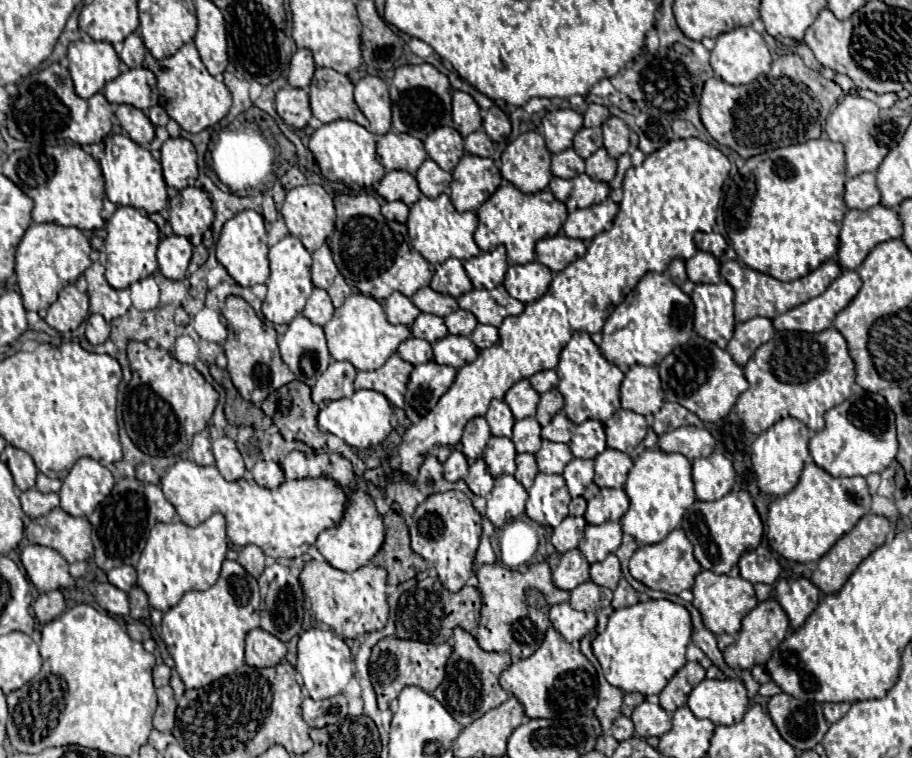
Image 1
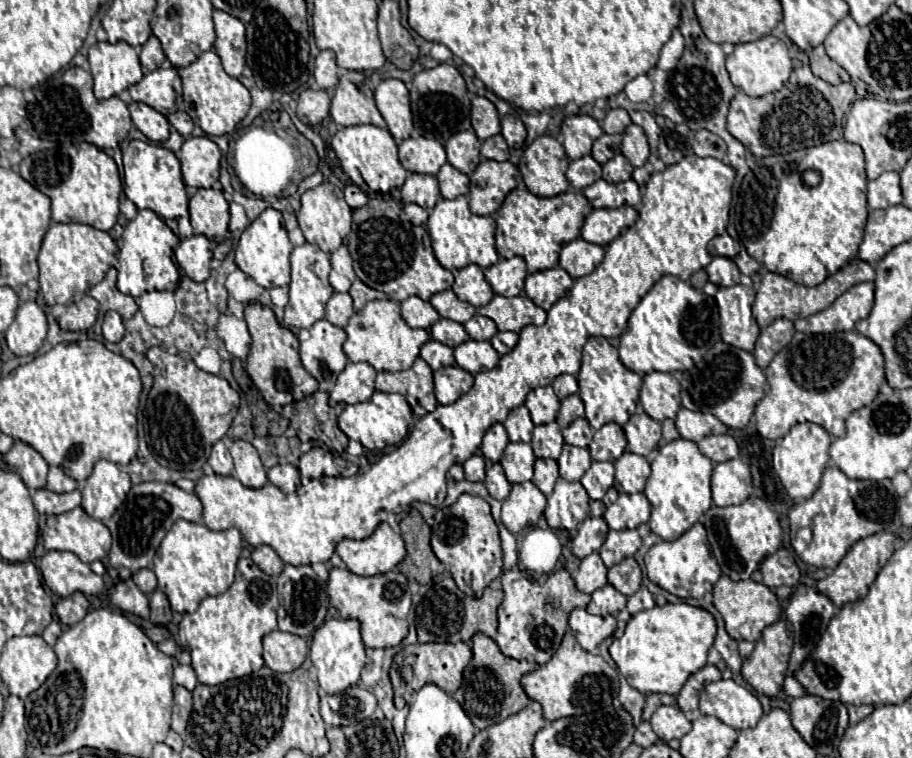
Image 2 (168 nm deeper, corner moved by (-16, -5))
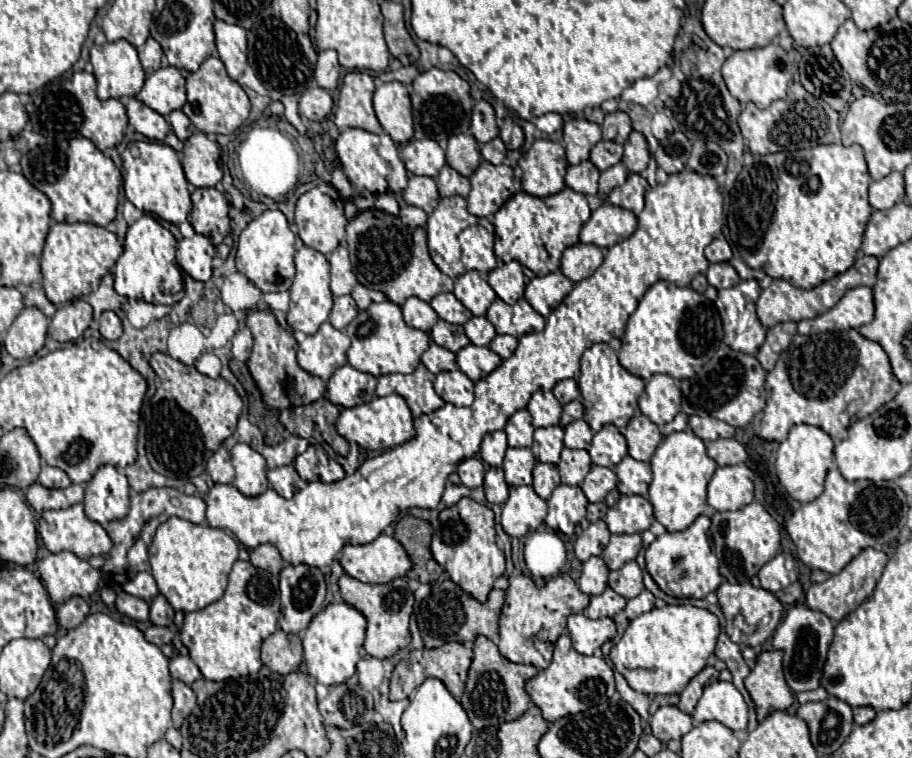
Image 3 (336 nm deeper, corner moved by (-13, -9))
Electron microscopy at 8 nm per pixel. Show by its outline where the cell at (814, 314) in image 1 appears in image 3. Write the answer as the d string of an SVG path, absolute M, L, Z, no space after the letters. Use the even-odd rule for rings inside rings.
M855 287L849 289L835 307L831 307L827 313L799 321L797 331L801 335L813 335L813 333L831 333L831 331L847 331L847 329L859 329L861 325L871 323L873 319L873 293L871 287Z

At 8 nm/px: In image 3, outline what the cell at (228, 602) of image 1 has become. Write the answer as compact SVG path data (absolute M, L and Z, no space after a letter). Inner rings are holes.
M235 561L225 595L201 611L185 613L179 637L205 679L225 681L245 676L256 679L263 665L259 647L277 629L279 607L279 579L269 571L253 567L249 561Z

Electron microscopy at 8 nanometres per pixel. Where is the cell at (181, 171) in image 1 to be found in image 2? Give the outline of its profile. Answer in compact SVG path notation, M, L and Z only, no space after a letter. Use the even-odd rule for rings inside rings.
M190 137L180 151L184 183L190 187L212 187L220 173L220 149L208 137Z

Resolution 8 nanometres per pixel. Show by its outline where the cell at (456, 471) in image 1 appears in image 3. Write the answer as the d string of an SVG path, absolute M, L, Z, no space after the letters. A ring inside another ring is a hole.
M471 457L471 459L461 461L457 473L459 473L459 477L461 477L461 483L463 483L465 487L469 487L469 489L475 489L475 487L481 487L481 485L483 485L485 467L483 467L481 459L477 459L477 457Z

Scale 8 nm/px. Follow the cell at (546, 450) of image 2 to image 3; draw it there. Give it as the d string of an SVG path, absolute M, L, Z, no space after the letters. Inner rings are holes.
M543 427L535 429L533 455L541 463L559 463L559 453L563 449L563 429L561 427Z

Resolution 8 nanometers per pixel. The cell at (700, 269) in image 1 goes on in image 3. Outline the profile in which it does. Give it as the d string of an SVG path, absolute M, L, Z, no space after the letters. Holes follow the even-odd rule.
M713 263L707 269L707 281L715 289L725 289L725 287L737 285L741 279L739 279L737 271L729 263Z

